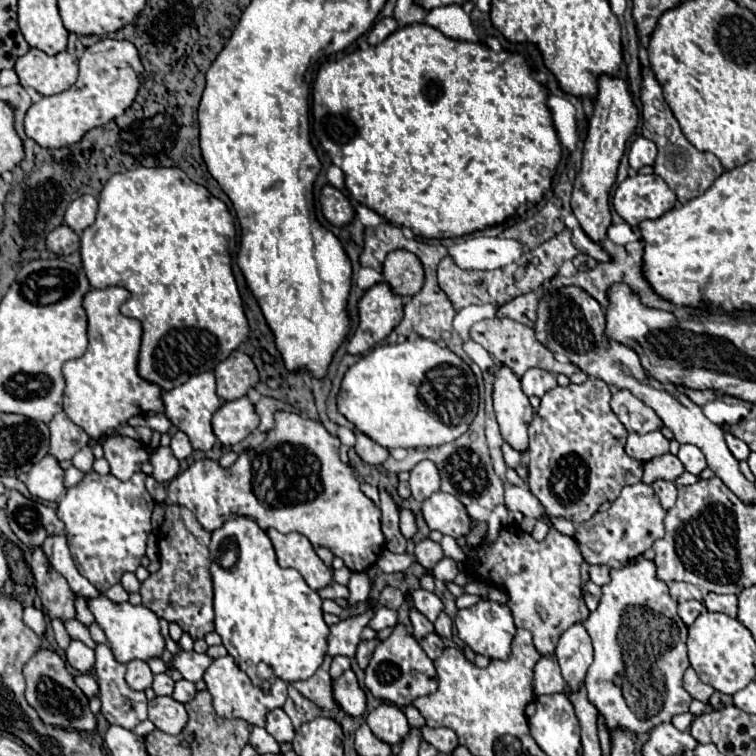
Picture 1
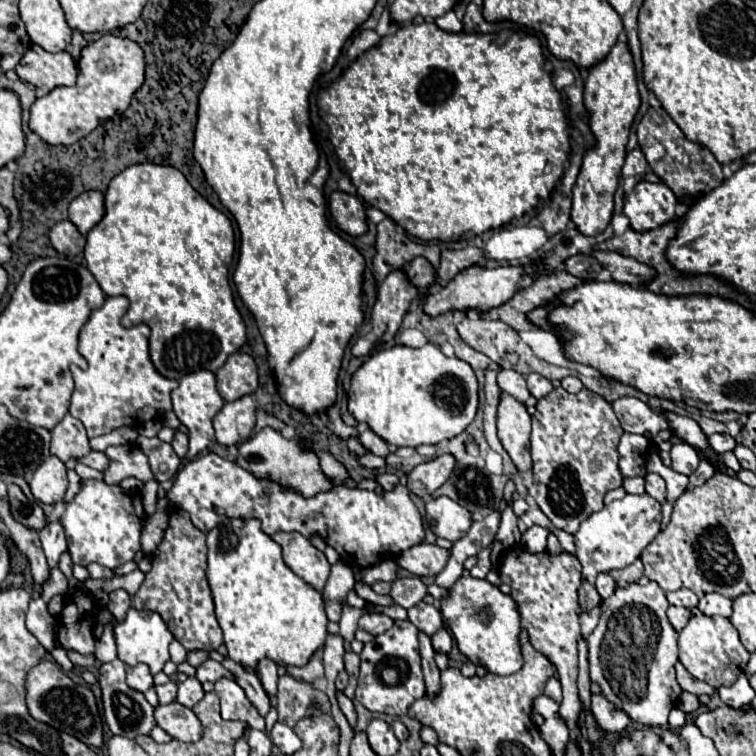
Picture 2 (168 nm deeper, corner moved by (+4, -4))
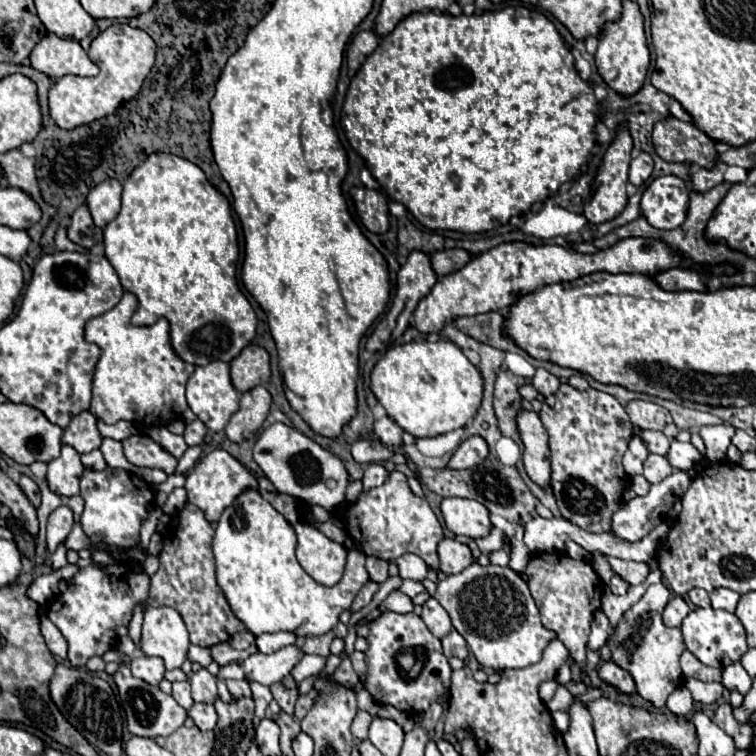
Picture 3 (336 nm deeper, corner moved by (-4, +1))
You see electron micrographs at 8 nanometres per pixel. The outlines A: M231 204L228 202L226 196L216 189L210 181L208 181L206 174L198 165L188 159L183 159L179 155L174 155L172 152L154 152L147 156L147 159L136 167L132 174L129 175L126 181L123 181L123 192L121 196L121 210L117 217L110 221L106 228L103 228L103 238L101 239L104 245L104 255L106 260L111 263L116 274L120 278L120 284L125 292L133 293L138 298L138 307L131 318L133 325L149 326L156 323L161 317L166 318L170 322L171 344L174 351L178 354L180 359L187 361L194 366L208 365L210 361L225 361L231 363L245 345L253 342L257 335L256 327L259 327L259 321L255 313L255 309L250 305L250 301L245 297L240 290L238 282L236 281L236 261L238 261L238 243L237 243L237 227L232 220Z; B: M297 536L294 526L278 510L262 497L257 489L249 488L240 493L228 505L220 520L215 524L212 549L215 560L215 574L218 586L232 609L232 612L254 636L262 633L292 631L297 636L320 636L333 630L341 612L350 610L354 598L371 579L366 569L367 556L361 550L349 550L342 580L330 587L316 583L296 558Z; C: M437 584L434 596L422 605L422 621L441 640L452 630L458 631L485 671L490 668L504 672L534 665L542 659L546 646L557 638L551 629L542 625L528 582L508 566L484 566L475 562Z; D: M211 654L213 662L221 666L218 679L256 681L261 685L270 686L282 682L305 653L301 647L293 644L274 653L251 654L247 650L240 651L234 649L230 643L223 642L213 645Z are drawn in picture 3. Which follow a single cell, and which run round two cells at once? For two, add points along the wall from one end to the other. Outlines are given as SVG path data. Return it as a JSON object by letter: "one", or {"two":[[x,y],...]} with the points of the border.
{"A":"one","B":"one","C":{"two":[[433,597],[446,611],[453,629]]},"D":{"two":[[250,653],[242,661],[221,666]]}}

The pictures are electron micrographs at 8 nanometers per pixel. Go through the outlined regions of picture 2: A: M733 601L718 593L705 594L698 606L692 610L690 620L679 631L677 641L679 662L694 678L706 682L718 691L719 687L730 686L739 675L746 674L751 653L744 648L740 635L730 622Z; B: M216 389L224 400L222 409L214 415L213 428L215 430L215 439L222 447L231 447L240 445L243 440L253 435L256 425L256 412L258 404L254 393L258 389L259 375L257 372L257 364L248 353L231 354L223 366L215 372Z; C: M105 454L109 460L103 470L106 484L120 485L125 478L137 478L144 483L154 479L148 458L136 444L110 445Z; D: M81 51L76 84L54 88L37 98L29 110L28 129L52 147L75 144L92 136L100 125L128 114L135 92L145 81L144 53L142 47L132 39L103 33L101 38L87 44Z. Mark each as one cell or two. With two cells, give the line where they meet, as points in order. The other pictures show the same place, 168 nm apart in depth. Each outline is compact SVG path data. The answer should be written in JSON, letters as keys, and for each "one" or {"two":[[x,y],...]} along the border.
{"A":{"two":[[696,608],[705,615],[719,614],[728,619]]},"B":{"two":[[253,396],[246,394],[224,403]]},"C":"one","D":"one"}

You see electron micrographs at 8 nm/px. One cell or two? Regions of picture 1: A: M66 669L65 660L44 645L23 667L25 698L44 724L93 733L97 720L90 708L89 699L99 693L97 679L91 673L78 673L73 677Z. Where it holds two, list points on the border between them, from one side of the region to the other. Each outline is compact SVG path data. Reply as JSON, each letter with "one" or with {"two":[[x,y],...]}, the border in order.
{"A":{"two":[[74,677],[73,682],[89,698]]}}

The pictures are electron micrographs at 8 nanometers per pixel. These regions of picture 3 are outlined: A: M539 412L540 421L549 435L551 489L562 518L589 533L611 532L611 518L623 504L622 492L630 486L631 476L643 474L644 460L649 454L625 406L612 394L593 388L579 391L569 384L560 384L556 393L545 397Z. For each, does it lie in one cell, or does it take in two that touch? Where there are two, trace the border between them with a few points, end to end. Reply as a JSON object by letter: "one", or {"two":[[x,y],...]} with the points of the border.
{"A":{"two":[[636,431],[629,439],[626,450],[621,458],[623,469],[630,476]]}}

